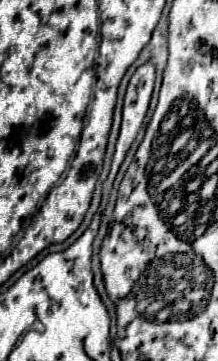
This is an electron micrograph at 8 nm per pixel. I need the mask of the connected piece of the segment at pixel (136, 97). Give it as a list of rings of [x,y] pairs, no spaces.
[[[146,62],[132,74],[128,90],[126,90],[120,136],[118,136],[118,144],[116,144],[116,152],[114,152],[114,160],[112,160],[112,170],[108,174],[106,184],[112,184],[126,152],[130,150],[138,130],[142,128],[150,98],[152,98],[152,90],[154,90],[154,66],[150,62]]]

